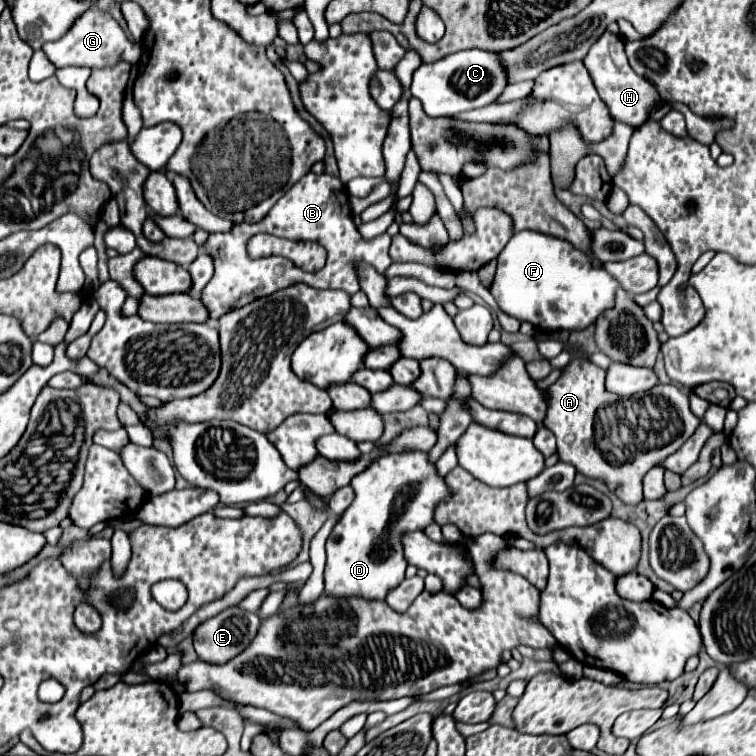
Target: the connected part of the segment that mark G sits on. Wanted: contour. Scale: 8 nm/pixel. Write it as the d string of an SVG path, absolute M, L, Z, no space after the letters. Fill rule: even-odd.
M90 8L82 16L74 20L70 30L64 34L64 38L58 38L54 42L46 42L42 46L44 54L56 68L64 66L114 66L116 62L124 60L128 64L136 65L140 62L142 46L133 43L124 34L124 30L118 26L118 22L100 8Z

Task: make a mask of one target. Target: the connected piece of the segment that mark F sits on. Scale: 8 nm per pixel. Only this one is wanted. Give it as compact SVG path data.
M522 230L514 234L508 246L498 256L496 278L490 286L498 308L520 320L530 322L538 332L578 332L596 324L598 316L614 306L618 282L606 270L592 268L590 258L560 242L560 238L544 238L544 234L532 234Z

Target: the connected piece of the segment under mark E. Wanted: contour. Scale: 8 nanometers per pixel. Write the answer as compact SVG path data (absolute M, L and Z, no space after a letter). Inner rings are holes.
M238 606L226 608L220 614L208 618L206 622L202 622L196 630L194 630L194 650L198 654L200 660L204 662L212 662L212 664L224 664L228 662L228 658L234 658L236 654L240 654L240 650L244 650L248 646L248 642L252 642L252 638L256 636L256 630L260 626L260 616L254 612L246 612Z

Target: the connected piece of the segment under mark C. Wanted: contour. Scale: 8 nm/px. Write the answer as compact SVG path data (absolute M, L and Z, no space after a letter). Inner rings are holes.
M478 48L460 50L442 60L422 64L412 80L412 96L422 102L424 112L432 118L454 116L466 110L492 104L502 94L504 88L506 88L504 68L500 66L500 60L496 58L496 54Z

